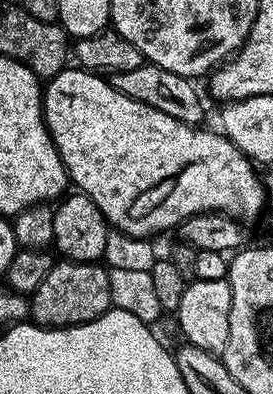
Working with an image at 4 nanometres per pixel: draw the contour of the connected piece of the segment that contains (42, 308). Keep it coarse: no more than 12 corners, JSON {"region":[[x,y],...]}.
{"region":[[58,259],[29,296],[32,323],[86,324],[113,307],[101,262]]}

